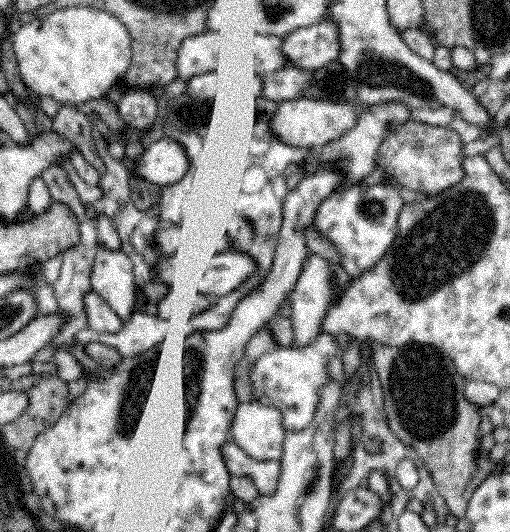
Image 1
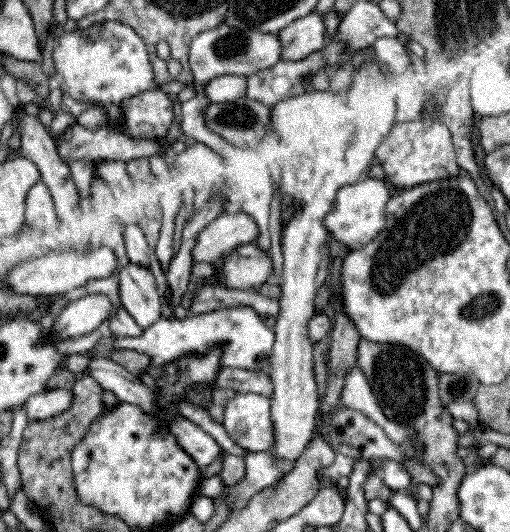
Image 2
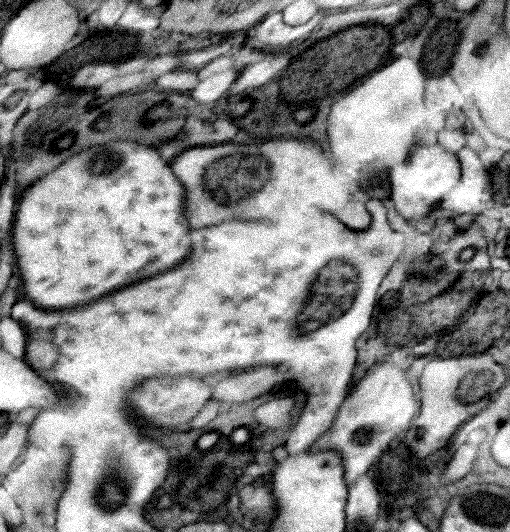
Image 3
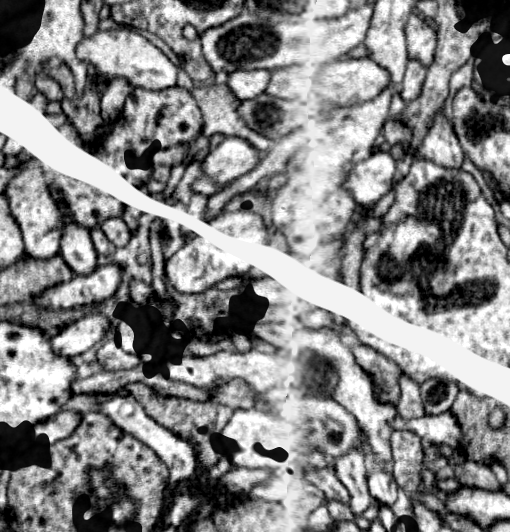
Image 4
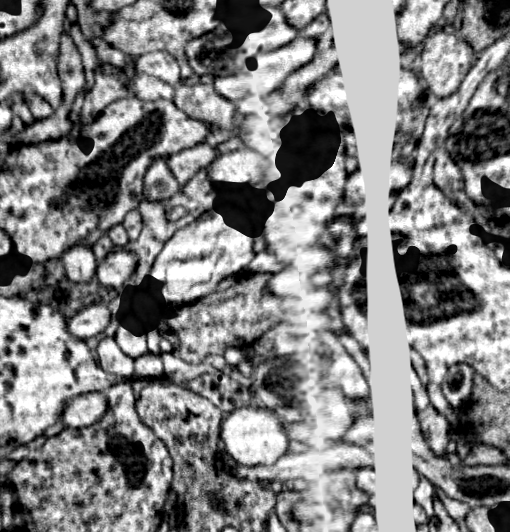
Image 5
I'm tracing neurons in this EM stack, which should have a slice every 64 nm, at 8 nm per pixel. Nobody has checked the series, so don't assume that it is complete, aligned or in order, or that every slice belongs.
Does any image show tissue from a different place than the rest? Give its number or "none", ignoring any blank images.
3

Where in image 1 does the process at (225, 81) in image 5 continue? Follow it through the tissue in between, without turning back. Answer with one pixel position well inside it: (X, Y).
(205, 86)

